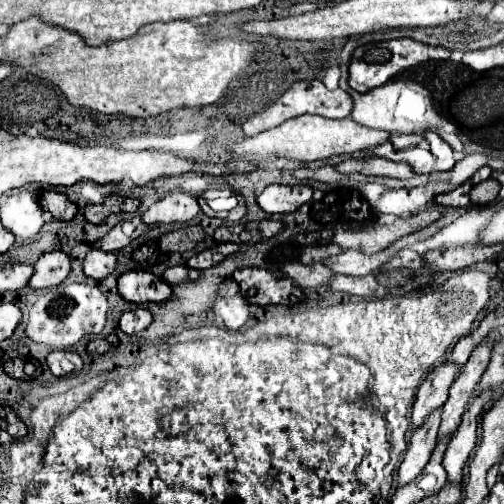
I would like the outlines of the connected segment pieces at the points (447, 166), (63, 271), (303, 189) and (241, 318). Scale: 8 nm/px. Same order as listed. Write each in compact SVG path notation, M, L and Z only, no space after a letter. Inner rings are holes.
M404 149L404 151L386 151L386 159L390 161L406 161L414 173L432 173L432 171L450 171L454 167L454 157L438 159L430 149Z
M62 251L44 253L34 263L34 275L30 277L28 285L32 289L56 287L66 279L68 273L70 273L70 257L66 253L62 253Z
M268 185L256 195L256 203L266 213L294 213L302 203L312 197L312 187L308 185Z
M240 295L216 299L216 303L214 303L214 313L224 321L226 329L230 329L230 331L240 329L240 327L248 321L248 317L250 317L250 313L248 313L248 303L246 303L246 299L240 297Z

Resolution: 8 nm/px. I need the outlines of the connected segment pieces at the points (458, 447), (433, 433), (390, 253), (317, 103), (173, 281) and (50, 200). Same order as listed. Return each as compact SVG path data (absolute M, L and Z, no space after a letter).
M490 391L486 395L480 395L478 399L474 399L470 403L470 407L466 409L466 413L462 415L462 423L458 427L458 431L454 433L454 437L450 439L446 453L444 453L444 469L448 473L448 481L460 485L462 483L462 469L476 445L476 429L478 429L478 417L482 413L484 403L490 399Z
M440 409L434 411L424 421L424 425L412 433L410 445L398 467L400 485L408 485L412 479L416 479L416 475L420 475L420 471L424 471L438 441L438 425L440 425Z
M448 211L444 213L436 223L416 231L416 233L410 233L402 239L398 239L396 243L392 243L390 247L386 247L386 251L380 251L376 255L364 255L362 251L354 251L354 249L346 249L342 251L340 255L334 255L334 257L328 257L324 261L324 265L328 269L332 269L334 273L342 273L342 275L352 275L352 277L362 277L362 275L368 275L370 271L376 271L380 265L384 265L390 257L394 257L396 251L400 251L402 247L408 247L416 241L422 241L430 235L434 235L438 229L446 227L448 223L452 223L454 219L458 217L458 211Z
M310 81L306 85L298 85L294 83L276 103L272 103L266 111L262 113L256 113L252 115L250 119L246 119L246 123L242 125L244 127L244 133L246 135L258 135L266 129L272 129L292 117L300 117L300 115L306 115L306 113L312 113L312 115L322 115L322 117L328 117L328 119L342 119L342 117L348 117L350 115L350 109L352 109L352 97L342 91L342 89L326 89L322 81Z
M174 265L174 267L168 267L166 271L164 271L164 275L162 275L162 279L168 283L168 285L180 285L180 283L184 283L184 281L188 281L188 279L198 279L198 275L200 275L200 271L198 269L190 269L190 267L186 267L186 265Z
M44 191L40 197L40 205L44 211L50 211L54 219L68 221L76 215L76 205L64 195L56 191Z

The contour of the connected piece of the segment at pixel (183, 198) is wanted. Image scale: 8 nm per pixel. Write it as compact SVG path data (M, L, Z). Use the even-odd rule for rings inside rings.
M172 193L142 213L144 223L184 223L200 211L198 201L186 193Z

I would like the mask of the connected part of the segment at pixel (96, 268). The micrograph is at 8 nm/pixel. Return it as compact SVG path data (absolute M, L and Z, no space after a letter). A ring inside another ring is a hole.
M88 251L88 255L84 257L84 273L92 279L104 279L106 275L110 275L116 267L116 255L114 253L106 253L106 251Z

